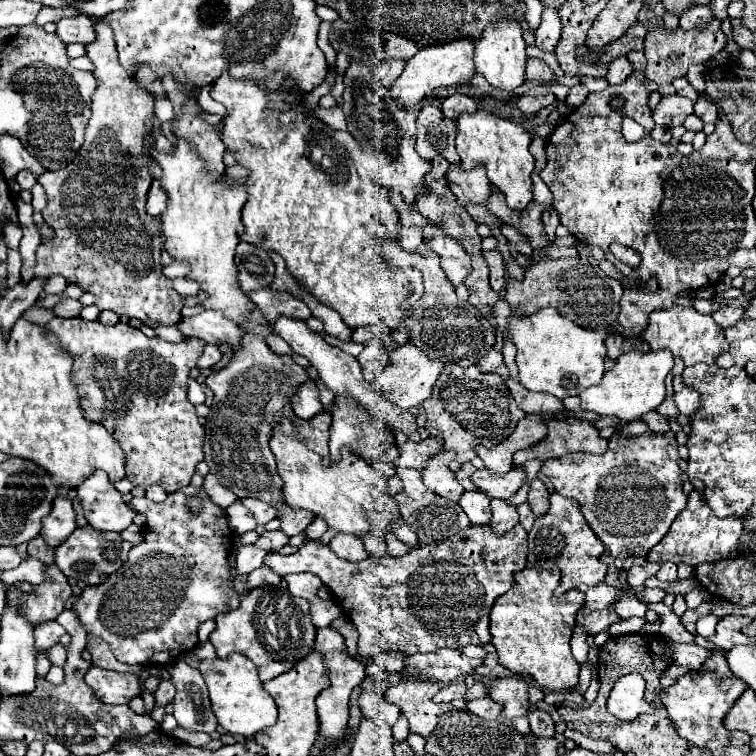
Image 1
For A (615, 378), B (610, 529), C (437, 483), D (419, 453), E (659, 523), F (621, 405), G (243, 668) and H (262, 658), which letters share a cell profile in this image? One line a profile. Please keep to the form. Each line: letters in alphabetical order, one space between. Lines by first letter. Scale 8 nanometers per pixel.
A F
B E
C
D
G
H

